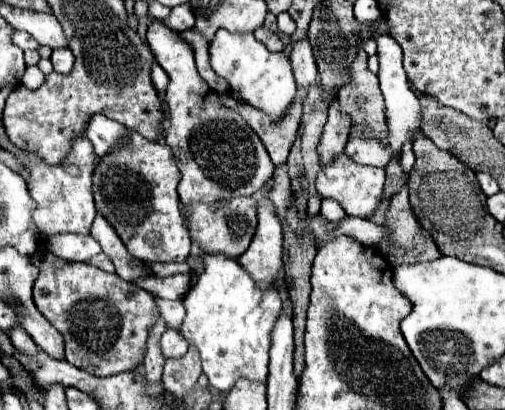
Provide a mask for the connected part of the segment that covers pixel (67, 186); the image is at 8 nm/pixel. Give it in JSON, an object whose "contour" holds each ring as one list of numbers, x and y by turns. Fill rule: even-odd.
{"contour":[[88,138,74,140,72,152,68,154,66,162,62,162,60,166,48,166,38,156,34,156,34,154,30,154,26,150,24,150,24,154,34,160,32,164,26,164,26,168,30,170,30,194,32,194,32,198,38,204,38,208,34,210,34,222,36,222,38,234,46,236,46,238,50,238,54,234,60,234,60,232,90,234,90,226,92,226,92,220,96,216,94,196,92,196,92,172,94,172,94,158,96,158,96,154,94,154,94,148,90,146,90,140]]}

